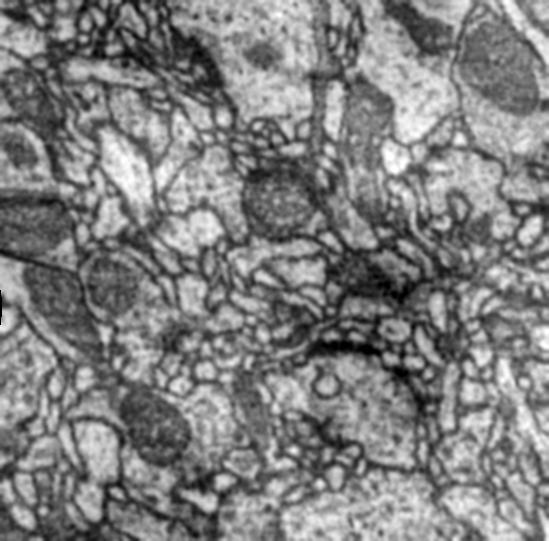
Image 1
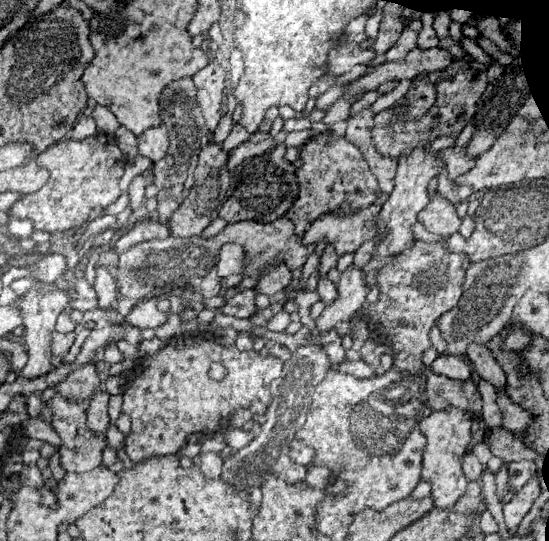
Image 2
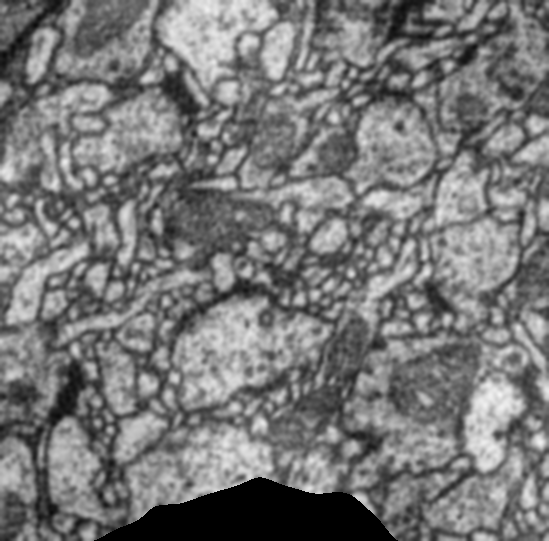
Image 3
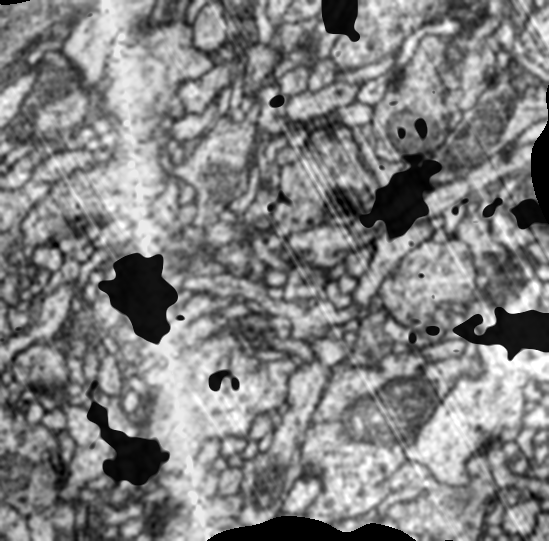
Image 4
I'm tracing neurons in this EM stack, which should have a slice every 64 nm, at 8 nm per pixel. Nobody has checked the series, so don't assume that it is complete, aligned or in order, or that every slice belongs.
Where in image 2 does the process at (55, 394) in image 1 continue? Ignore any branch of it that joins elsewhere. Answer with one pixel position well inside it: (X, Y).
(480, 355)

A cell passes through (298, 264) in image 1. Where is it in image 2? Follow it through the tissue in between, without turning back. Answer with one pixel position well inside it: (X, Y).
(231, 259)

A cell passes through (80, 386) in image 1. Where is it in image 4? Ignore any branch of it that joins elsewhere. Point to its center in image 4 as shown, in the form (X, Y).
(438, 352)

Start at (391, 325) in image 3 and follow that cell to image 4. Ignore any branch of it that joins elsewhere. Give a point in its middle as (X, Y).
(330, 353)

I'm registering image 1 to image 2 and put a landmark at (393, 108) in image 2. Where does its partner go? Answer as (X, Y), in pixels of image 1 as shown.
(153, 117)

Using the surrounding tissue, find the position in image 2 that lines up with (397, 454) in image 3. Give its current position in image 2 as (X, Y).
(353, 490)

